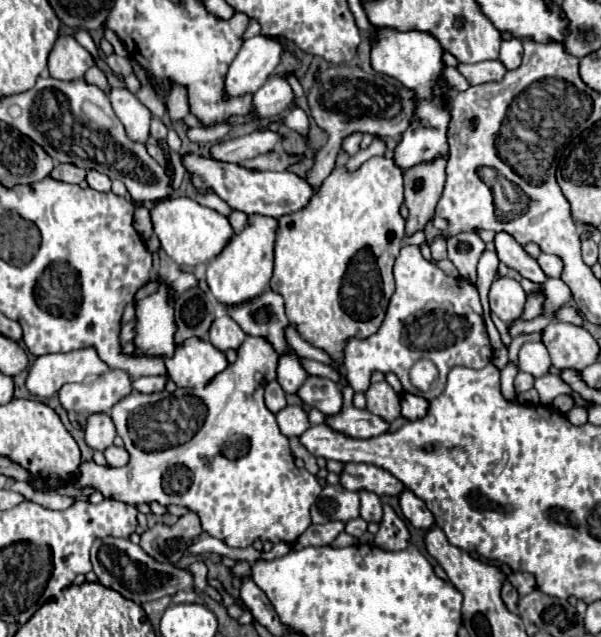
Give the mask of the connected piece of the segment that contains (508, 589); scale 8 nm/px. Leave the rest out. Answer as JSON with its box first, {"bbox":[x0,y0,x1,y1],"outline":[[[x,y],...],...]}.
{"bbox":[501,580,519,612],"outline":[[[503,580],[501,598],[503,598],[505,606],[507,606],[511,612],[517,612],[517,600],[519,600],[519,594],[517,594],[517,590],[511,586],[511,582],[509,582],[509,580]]]}

